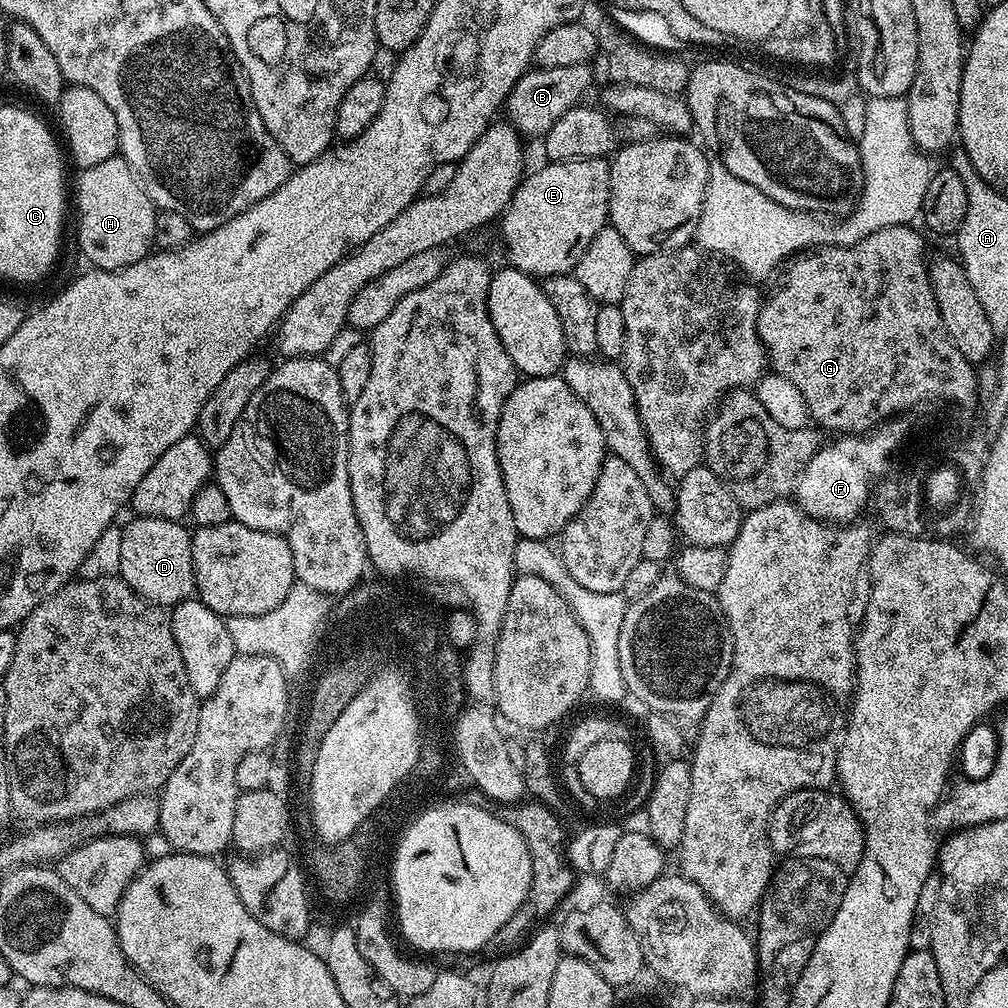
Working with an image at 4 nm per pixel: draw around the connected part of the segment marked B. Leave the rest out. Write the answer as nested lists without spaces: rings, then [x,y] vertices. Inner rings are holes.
[[[588,64],[578,66],[558,66],[557,68],[533,67],[524,73],[523,78],[512,88],[506,101],[507,123],[513,124],[521,137],[542,138],[566,114],[566,110],[577,107],[584,91],[592,84],[592,72]]]

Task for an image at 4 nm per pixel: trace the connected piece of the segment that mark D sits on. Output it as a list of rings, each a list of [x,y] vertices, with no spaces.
[[[136,516],[129,524],[123,525],[122,562],[120,563],[120,579],[127,582],[133,590],[151,604],[175,606],[184,600],[193,599],[196,590],[194,578],[194,558],[192,557],[192,532],[184,529],[183,523],[149,516]]]

